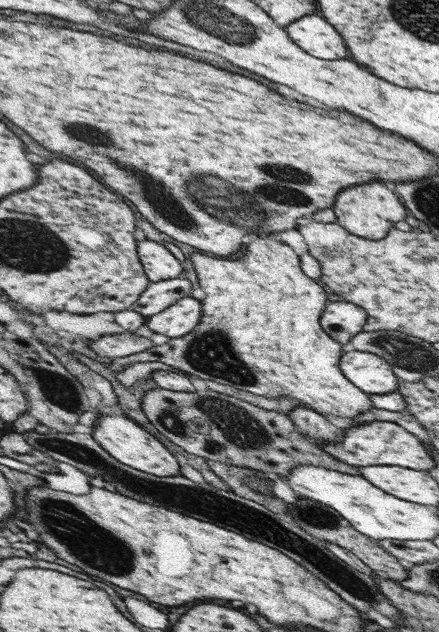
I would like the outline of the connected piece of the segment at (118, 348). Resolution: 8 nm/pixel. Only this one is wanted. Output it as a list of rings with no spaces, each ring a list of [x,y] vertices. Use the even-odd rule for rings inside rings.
[[[104,334],[90,338],[91,349],[101,357],[120,358],[129,354],[136,354],[153,347],[155,344],[149,339],[137,334]]]

